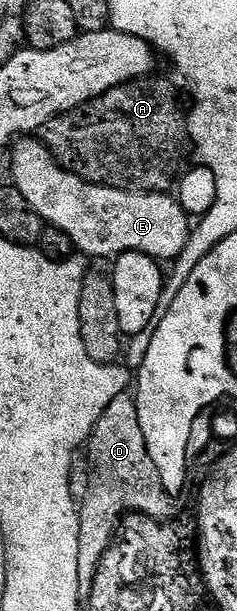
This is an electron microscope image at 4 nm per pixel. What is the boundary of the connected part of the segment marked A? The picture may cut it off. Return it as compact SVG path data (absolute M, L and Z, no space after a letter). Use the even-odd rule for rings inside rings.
M144 79L118 85L92 101L86 101L67 113L48 121L41 130L41 140L63 169L76 173L94 185L120 189L126 193L167 193L180 176L179 160L185 147L185 117L179 114L175 89L167 81Z

